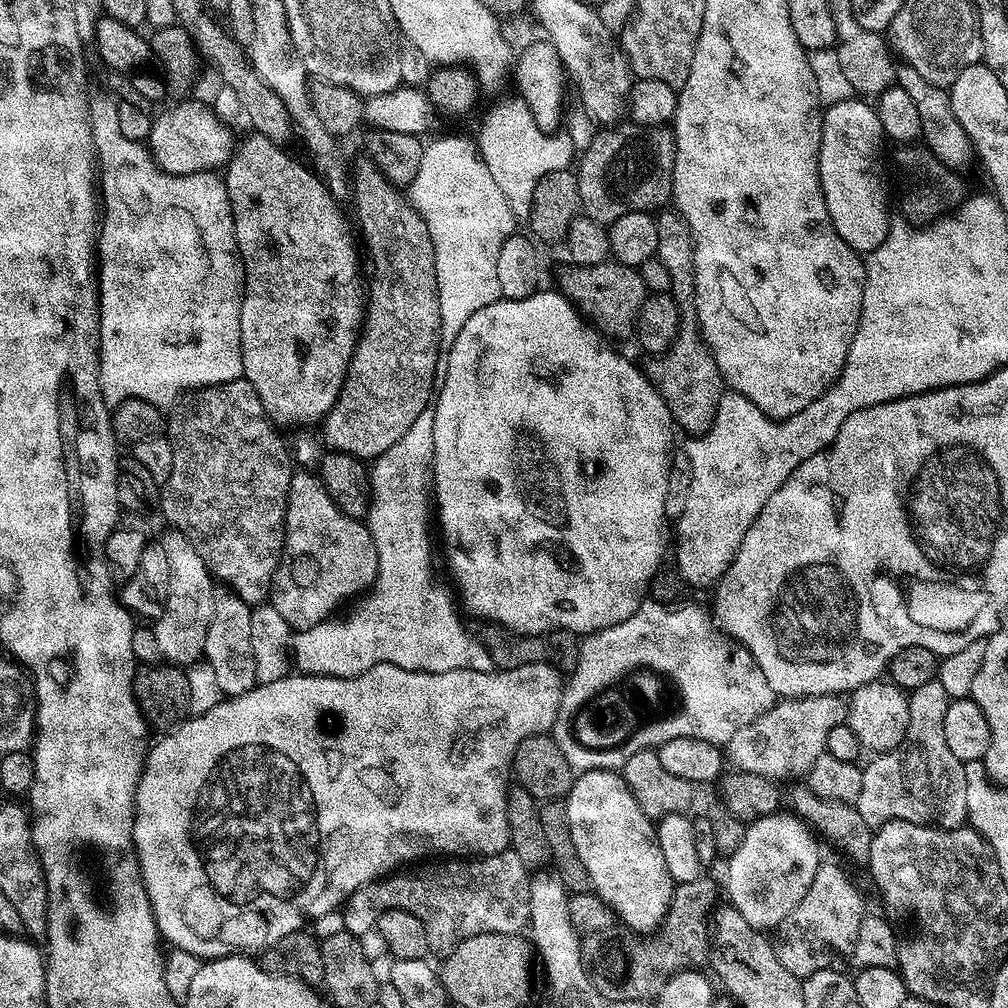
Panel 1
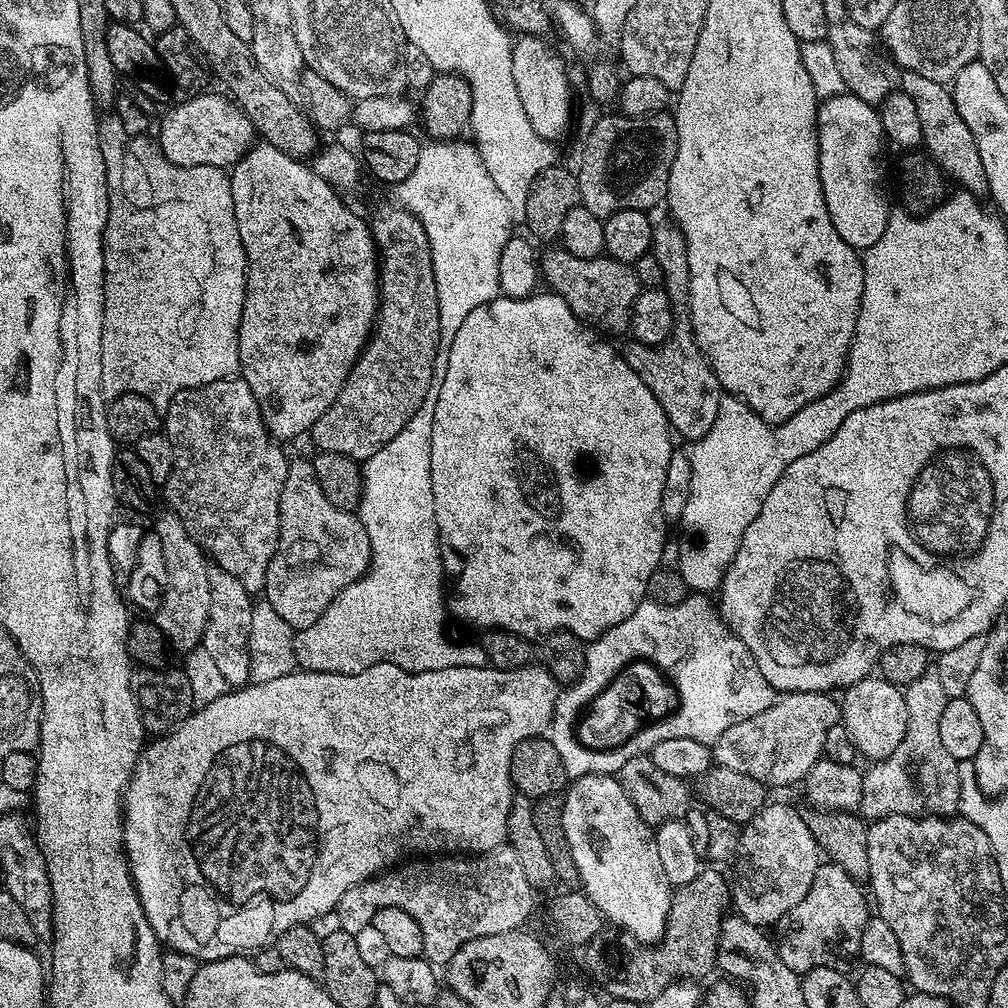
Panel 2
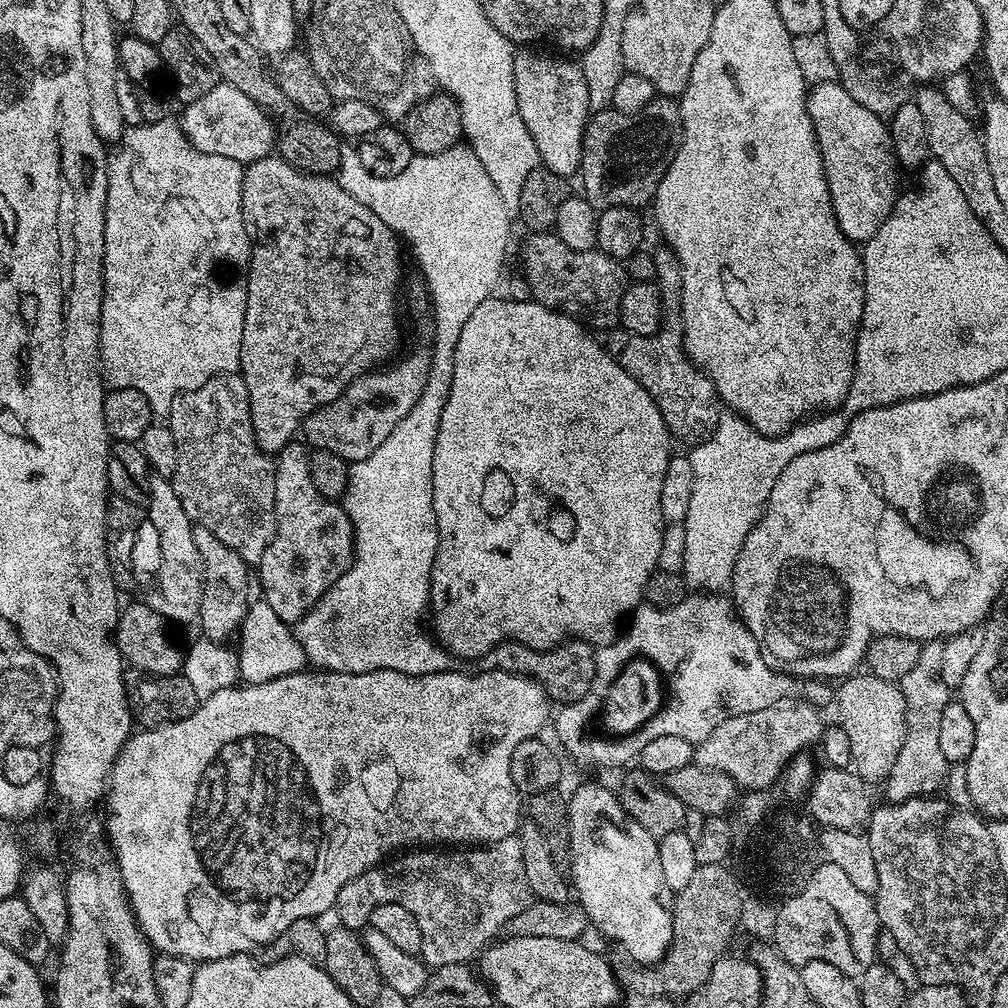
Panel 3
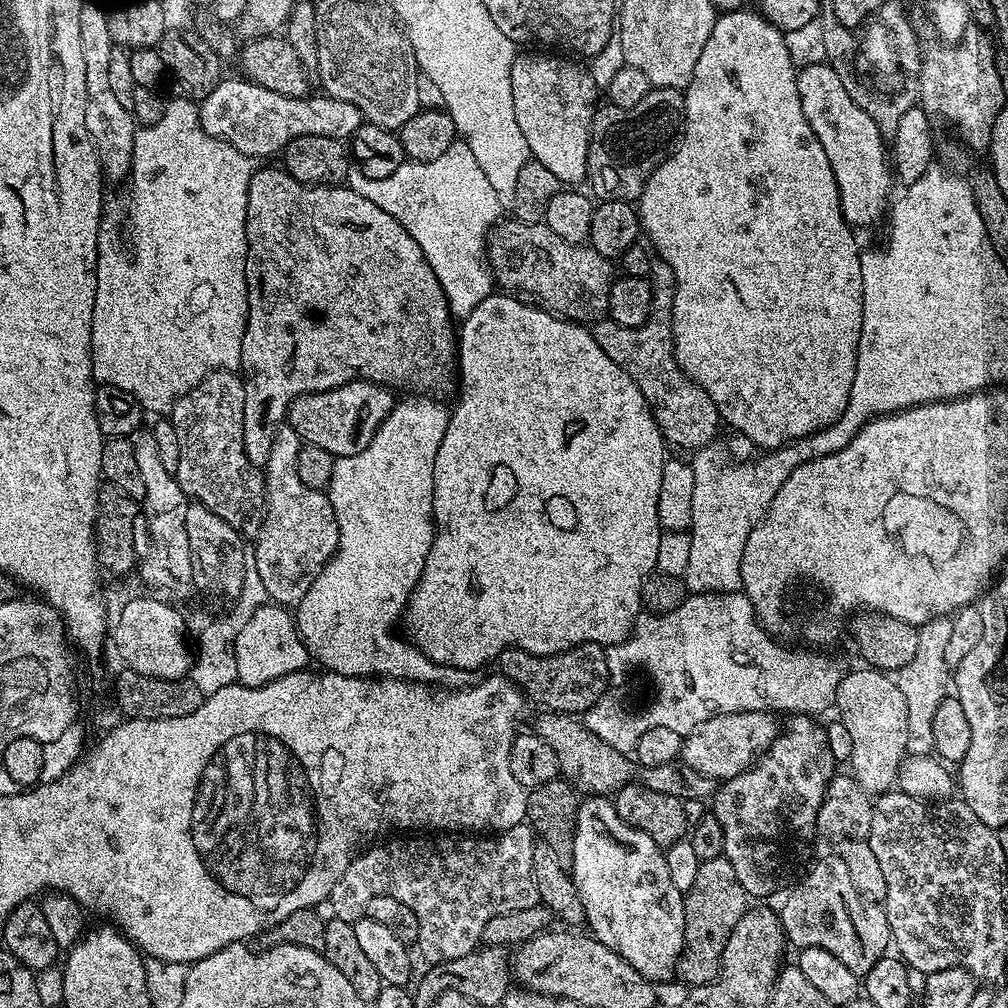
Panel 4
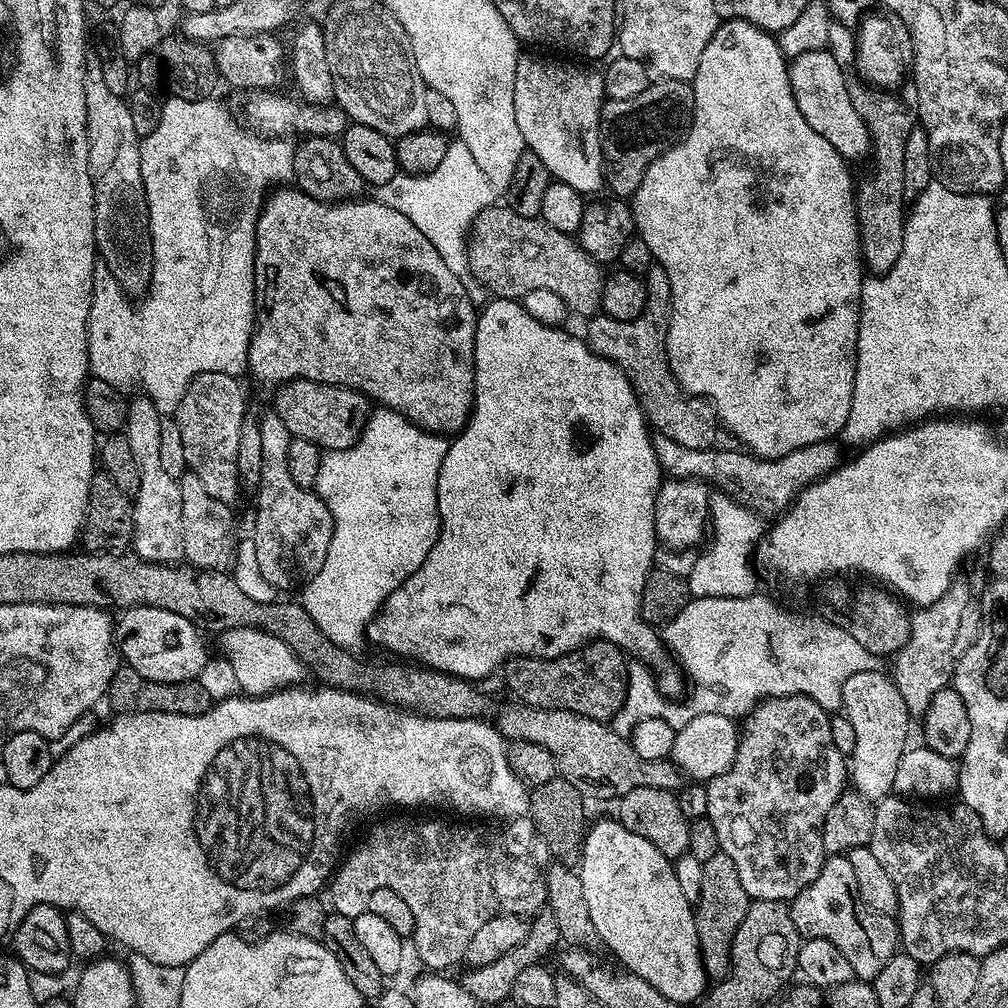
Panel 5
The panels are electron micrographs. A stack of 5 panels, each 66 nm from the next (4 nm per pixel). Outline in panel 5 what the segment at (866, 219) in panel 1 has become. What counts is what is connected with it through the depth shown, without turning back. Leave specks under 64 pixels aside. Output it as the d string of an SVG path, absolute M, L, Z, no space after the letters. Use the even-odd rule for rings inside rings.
M826 50L793 56L788 66L790 86L798 102L798 110L802 110L802 118L806 118L806 122L810 122L810 126L814 126L814 130L818 130L818 134L822 134L822 138L826 138L840 156L854 162L869 155L870 141L858 110L854 110L854 102L850 102L845 75Z

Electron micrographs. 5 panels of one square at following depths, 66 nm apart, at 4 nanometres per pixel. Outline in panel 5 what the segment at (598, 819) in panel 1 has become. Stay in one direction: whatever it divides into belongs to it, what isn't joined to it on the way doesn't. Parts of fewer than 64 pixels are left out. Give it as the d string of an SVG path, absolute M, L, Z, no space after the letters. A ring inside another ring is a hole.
M609 818L585 831L578 871L582 894L586 894L586 906L590 910L590 922L594 922L594 930L598 930L600 944L608 947L627 971L650 982L658 994L670 998L678 1006L695 1005L706 991L704 959L700 957L694 904L678 886L673 861L666 859L652 842L634 834L634 830L626 830L619 820Z

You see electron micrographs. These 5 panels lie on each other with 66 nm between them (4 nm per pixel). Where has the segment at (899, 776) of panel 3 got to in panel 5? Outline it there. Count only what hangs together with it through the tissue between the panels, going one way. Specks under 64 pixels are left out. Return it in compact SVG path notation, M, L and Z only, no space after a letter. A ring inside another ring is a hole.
M954 582L938 598L938 602L917 607L910 616L910 638L895 653L896 665L890 670L890 677L902 696L908 715L912 718L923 717L926 706L930 706L930 698L943 688L949 687L950 669L954 664L952 647L958 631L958 621L962 618L962 610L970 603L968 588L961 582Z

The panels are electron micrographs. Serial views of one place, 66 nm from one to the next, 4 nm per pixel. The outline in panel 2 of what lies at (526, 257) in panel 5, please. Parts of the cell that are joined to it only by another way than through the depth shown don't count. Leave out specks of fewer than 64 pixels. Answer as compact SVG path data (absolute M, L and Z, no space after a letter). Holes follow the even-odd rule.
M562 248L550 251L540 262L540 274L555 295L560 296L571 312L599 333L620 334L631 325L632 308L642 291L635 269L628 264L602 255L598 258L575 258Z

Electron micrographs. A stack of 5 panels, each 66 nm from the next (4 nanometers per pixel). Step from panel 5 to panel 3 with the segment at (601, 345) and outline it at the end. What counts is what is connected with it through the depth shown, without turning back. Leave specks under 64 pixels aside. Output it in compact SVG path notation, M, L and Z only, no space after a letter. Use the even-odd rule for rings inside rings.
M660 246L652 252L656 278L654 283L660 288L660 297L664 303L664 323L660 329L649 336L639 336L633 332L612 330L607 333L606 347L626 370L626 374L634 377L638 383L654 398L662 418L666 422L669 433L677 441L685 440L688 446L695 446L714 434L714 426L718 426L718 418L722 411L722 401L716 393L714 382L705 372L701 372L691 360L684 348L684 327L682 326L682 266L667 246Z

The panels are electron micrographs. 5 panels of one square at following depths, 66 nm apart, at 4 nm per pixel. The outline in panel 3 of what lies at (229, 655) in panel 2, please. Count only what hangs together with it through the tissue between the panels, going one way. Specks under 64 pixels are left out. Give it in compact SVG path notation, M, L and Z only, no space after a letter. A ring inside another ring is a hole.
M193 527L194 546L198 550L199 571L204 573L204 589L200 599L200 614L198 625L205 637L210 640L228 642L235 637L240 630L240 624L246 618L250 595L248 596L248 572L250 565L226 542L219 540L213 532L205 528Z

